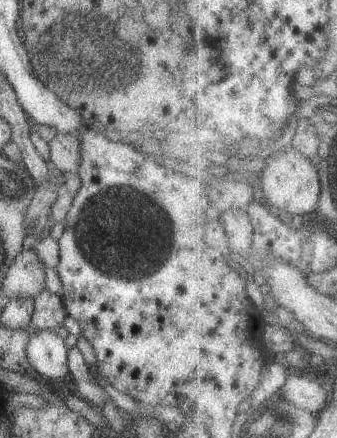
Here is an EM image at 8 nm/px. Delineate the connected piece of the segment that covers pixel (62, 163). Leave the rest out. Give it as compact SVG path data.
M58 133L49 143L51 164L60 173L77 172L80 164L81 144L72 135Z

